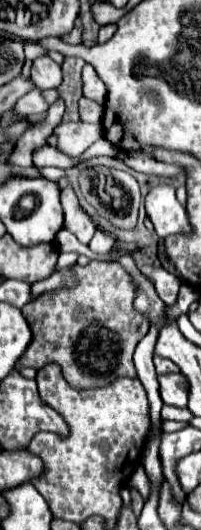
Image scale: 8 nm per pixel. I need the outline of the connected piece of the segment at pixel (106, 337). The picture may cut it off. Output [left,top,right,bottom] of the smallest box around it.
[19,261,149,389]

